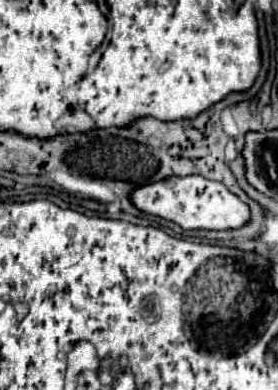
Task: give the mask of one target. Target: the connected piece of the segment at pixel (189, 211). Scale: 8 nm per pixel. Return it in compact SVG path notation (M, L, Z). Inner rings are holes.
M201 175L161 179L157 183L137 187L137 191L129 193L129 199L139 211L169 219L183 229L239 229L249 221L249 207L237 195L233 195L223 183Z

